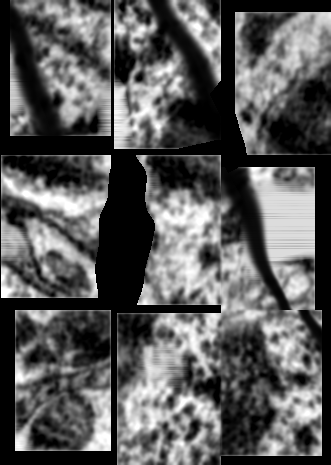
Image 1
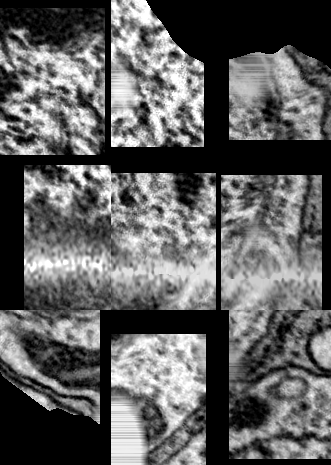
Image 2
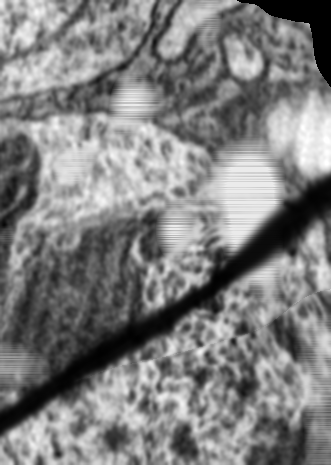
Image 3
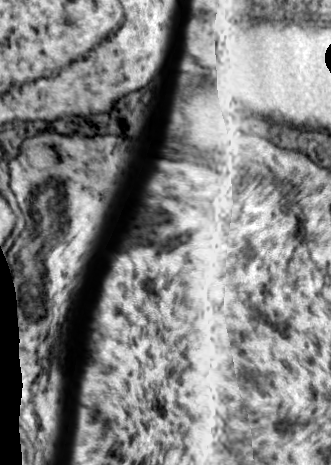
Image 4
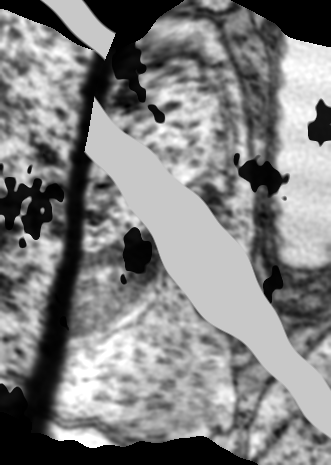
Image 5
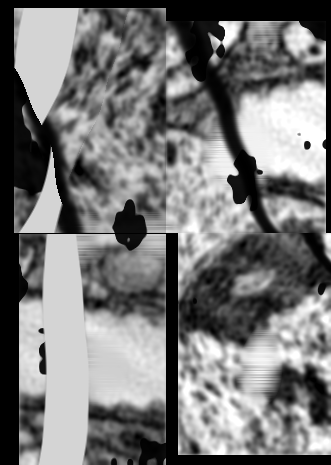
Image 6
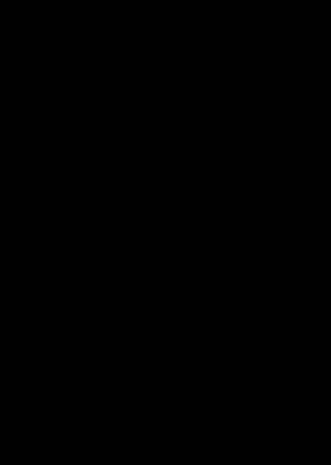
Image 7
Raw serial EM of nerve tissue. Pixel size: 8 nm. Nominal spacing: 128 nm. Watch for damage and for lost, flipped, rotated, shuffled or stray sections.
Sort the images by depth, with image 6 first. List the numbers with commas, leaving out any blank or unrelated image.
6, 5, 4, 3, 2, 1

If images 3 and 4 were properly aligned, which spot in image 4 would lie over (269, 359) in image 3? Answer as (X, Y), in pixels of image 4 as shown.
(245, 346)

